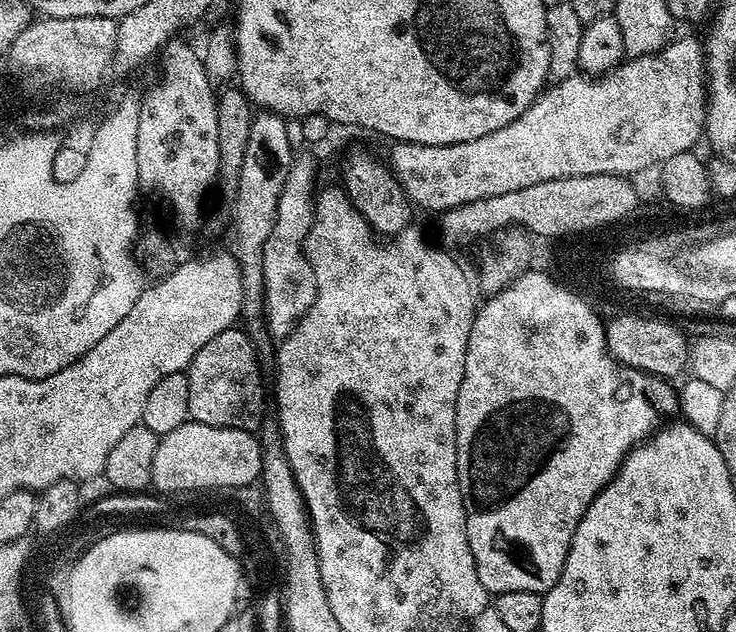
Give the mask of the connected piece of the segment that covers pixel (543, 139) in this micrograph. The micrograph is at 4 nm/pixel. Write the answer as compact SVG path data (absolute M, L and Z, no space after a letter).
M684 36L681 40L673 39L660 52L625 59L617 68L595 78L577 74L553 83L513 124L482 138L457 144L393 143L390 167L413 205L435 214L443 214L466 202L510 194L510 190L522 190L563 176L610 174L632 178L635 172L655 169L665 160L674 158L674 154L691 152L697 147L695 144L706 132L707 102L703 43L692 36Z

